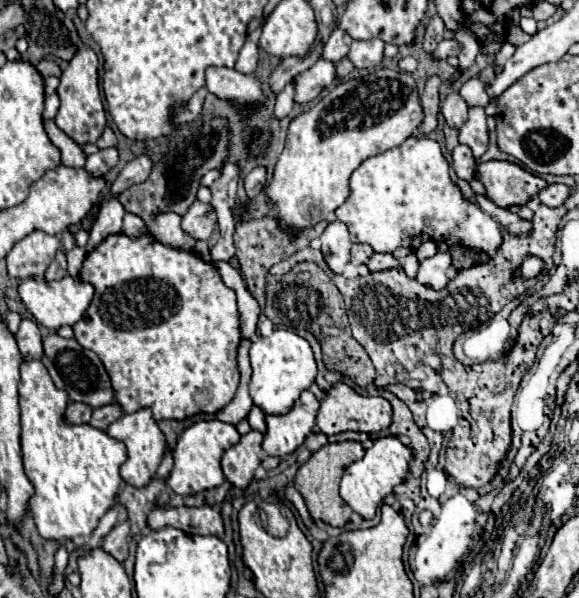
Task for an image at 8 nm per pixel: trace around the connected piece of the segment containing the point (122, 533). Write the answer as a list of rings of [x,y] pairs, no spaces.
[[[124,520],[116,524],[102,542],[102,548],[112,554],[118,562],[124,562],[128,556],[128,540],[130,540],[130,522]]]

